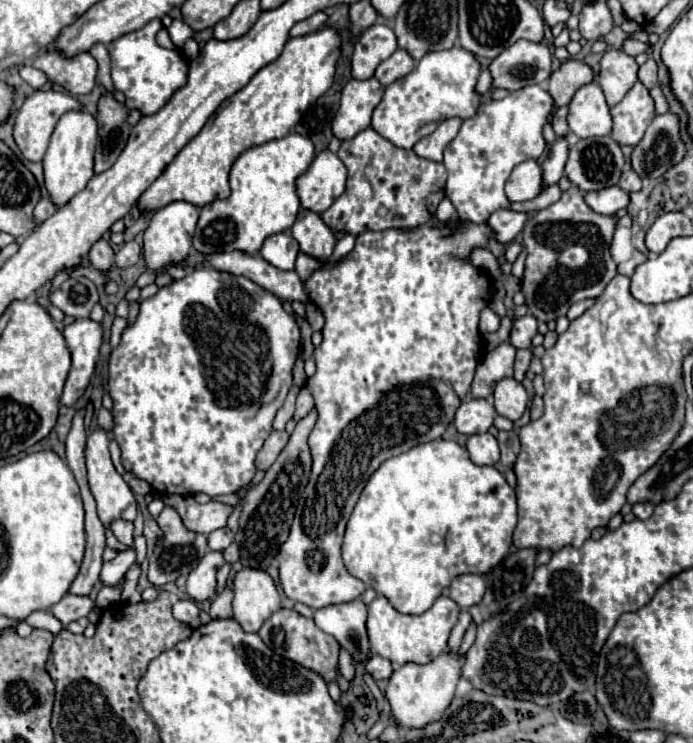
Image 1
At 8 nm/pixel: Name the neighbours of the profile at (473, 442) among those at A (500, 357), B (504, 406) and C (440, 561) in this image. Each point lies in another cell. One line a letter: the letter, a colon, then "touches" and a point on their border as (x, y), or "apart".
A: apart
B: apart
C: touches (474, 462)

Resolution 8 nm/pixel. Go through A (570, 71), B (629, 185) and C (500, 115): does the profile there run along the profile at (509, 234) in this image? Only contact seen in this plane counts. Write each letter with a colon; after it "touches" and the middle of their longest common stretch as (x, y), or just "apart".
A: apart
B: apart
C: touches (495, 211)

